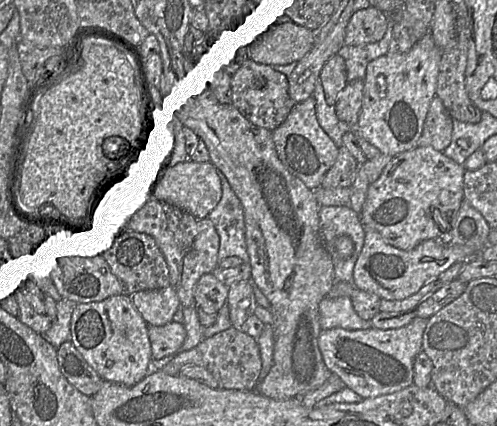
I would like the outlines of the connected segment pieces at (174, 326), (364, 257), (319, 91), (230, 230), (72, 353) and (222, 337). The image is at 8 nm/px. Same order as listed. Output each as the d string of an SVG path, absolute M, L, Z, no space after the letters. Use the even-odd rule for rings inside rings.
M170 322L162 326L148 327L153 360L158 360L179 352L186 338L182 322Z
M364 227L364 245L353 268L352 282L358 290L378 295L382 300L402 300L418 292L427 282L436 278L457 262L467 262L481 257L481 252L463 245L440 245L435 239L421 242L411 250L400 250L384 241L382 236L371 228Z
M319 78L315 82L312 97L315 99L316 117L320 126L335 145L338 148L341 147L342 136L350 130L350 125L339 120L335 113L335 106L326 102L324 90Z
M217 169L221 180L222 196L216 207L208 214L219 235L219 261L231 256L249 263L246 251L245 219L242 204L231 188L225 175Z
M70 340L57 348L57 361L67 381L83 394L91 397L101 388L104 380Z
M229 328L211 337L204 338L193 349L180 352L162 368L162 372L175 376L187 366L201 366L215 377L219 388L256 391L261 372L261 357L257 339L244 333L241 328Z

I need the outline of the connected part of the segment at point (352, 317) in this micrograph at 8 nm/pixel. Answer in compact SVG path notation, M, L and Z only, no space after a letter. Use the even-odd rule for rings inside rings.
M326 296L323 298L319 304L319 322L322 330L371 328L370 320L364 320L356 313L350 297L330 298Z

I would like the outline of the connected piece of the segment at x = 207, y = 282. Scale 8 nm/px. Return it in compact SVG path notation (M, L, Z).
M212 272L207 273L195 285L195 305L208 313L218 313L225 304L228 293L228 286L220 282Z

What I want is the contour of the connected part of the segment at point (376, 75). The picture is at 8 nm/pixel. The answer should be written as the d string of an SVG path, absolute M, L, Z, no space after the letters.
M427 32L408 51L386 53L368 63L361 110L355 126L381 154L394 158L417 146L431 100L436 96L440 59L441 49Z

